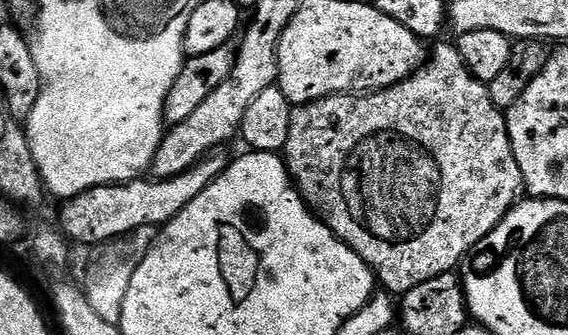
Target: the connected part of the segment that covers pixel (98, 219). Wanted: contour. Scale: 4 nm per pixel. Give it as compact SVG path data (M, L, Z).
M212 153L206 159L200 159L185 173L172 179L140 177L134 179L132 183L106 183L103 187L94 187L62 204L63 212L59 215L60 224L58 223L58 226L72 244L89 243L88 245L122 240L130 231L139 231L142 227L162 228L170 219L177 217L177 213L181 213L181 209L185 209L185 205L189 205L189 201L193 201L193 197L200 195L210 183L215 183L217 177L221 177L221 173L225 173L228 162L228 156L223 156L223 153Z

